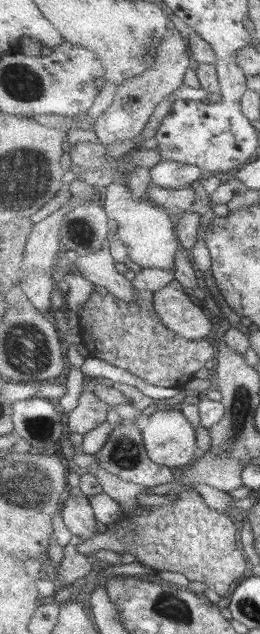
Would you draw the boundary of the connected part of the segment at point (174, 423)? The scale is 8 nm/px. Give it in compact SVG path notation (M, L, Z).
M163 410L148 417L148 424L142 430L151 460L169 468L190 466L199 448L195 428L183 412Z

